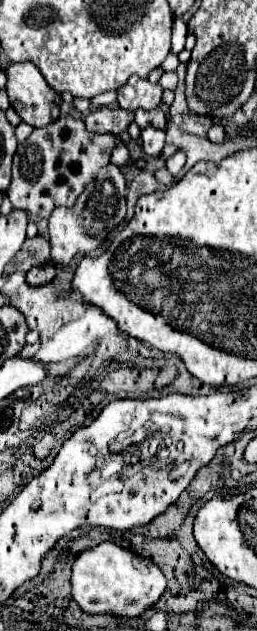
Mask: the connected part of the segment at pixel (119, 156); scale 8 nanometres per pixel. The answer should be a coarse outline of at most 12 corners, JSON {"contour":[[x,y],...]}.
{"contour":[[120,144],[114,148],[111,161],[122,171],[132,164],[127,147]]}

